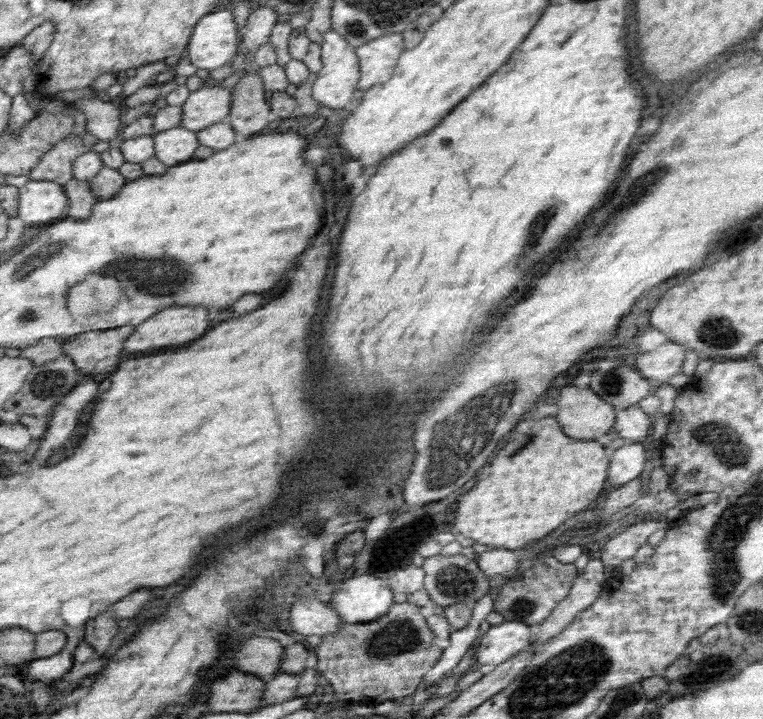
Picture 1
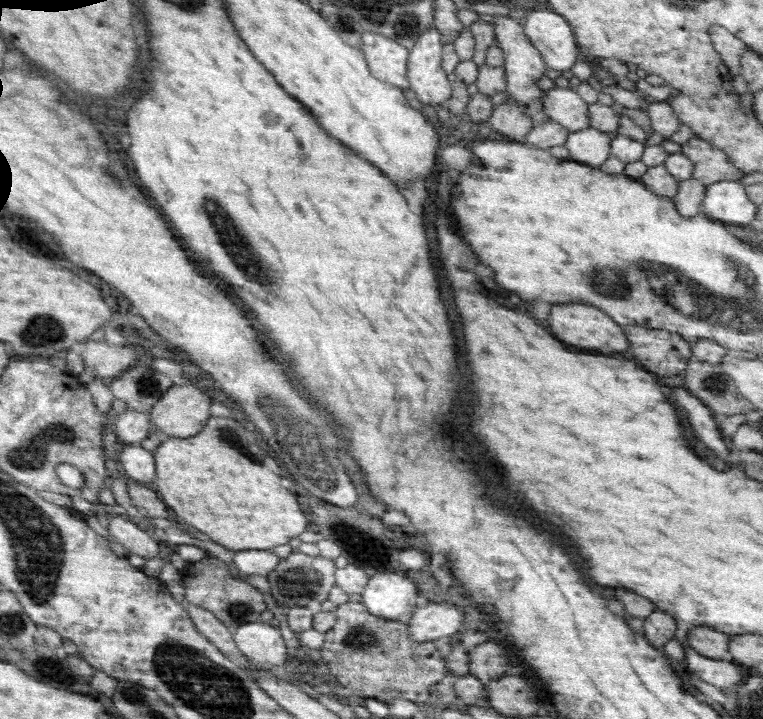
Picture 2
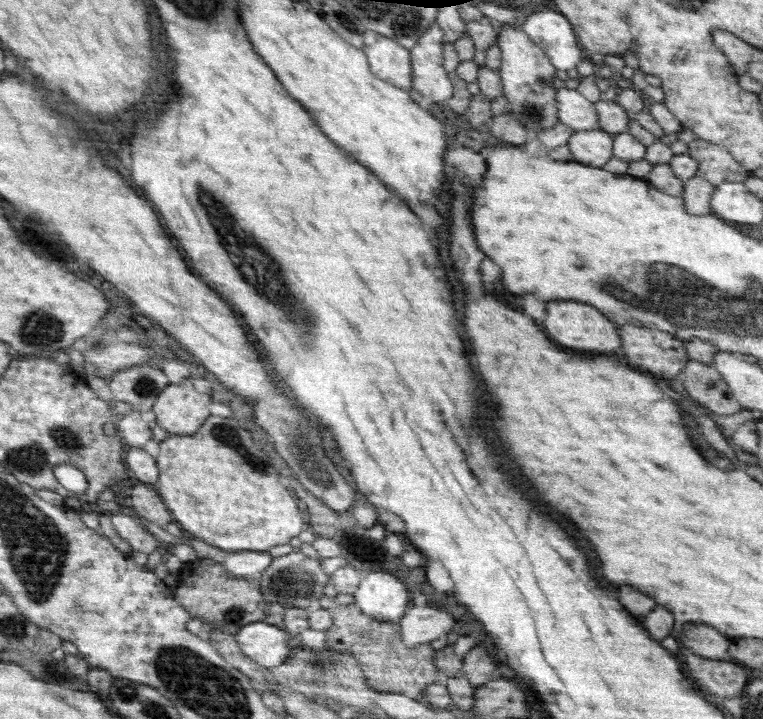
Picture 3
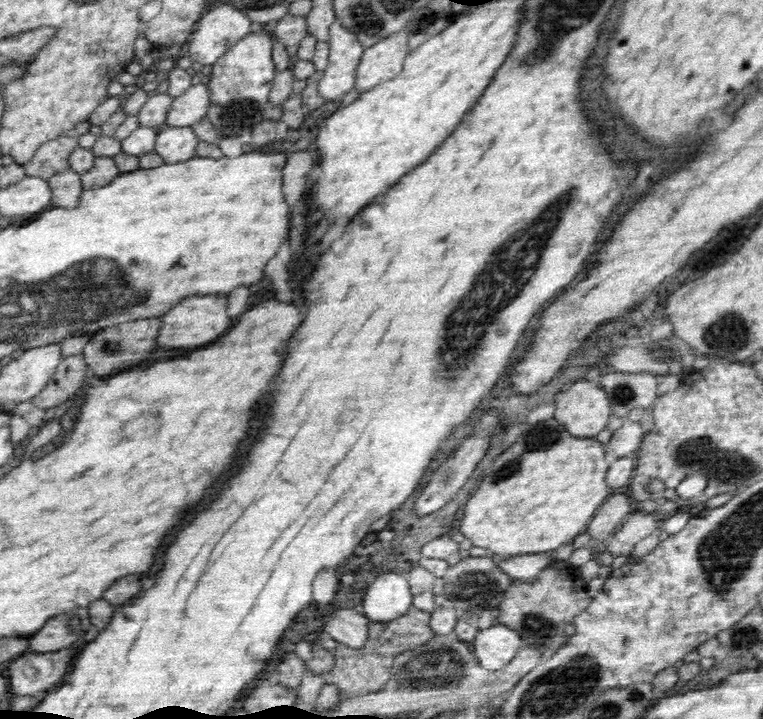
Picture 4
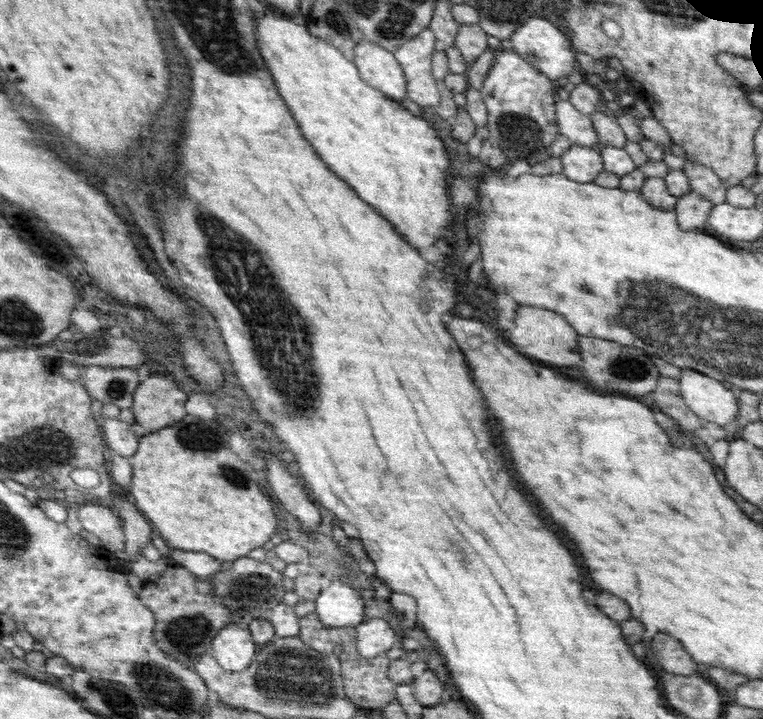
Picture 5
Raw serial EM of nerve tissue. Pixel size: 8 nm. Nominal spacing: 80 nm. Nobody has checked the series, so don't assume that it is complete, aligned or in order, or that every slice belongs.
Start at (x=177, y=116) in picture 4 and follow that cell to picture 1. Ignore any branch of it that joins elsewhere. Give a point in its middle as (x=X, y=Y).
(x=210, y=105)

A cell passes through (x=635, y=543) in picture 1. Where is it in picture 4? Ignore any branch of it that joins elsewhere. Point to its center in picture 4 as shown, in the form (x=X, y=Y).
(x=641, y=525)

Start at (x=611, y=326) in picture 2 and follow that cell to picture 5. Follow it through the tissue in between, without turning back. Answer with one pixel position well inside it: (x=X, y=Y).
(x=542, y=335)

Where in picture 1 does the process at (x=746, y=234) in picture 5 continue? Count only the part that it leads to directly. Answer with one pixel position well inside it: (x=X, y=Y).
(x=44, y=201)

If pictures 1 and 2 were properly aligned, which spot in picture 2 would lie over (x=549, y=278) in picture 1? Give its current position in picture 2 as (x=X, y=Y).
(x=213, y=278)

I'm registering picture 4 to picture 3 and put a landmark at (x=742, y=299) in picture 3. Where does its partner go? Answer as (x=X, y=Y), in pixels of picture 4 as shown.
(x=25, y=292)

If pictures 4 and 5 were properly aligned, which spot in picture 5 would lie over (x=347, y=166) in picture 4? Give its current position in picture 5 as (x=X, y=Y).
(x=407, y=175)

